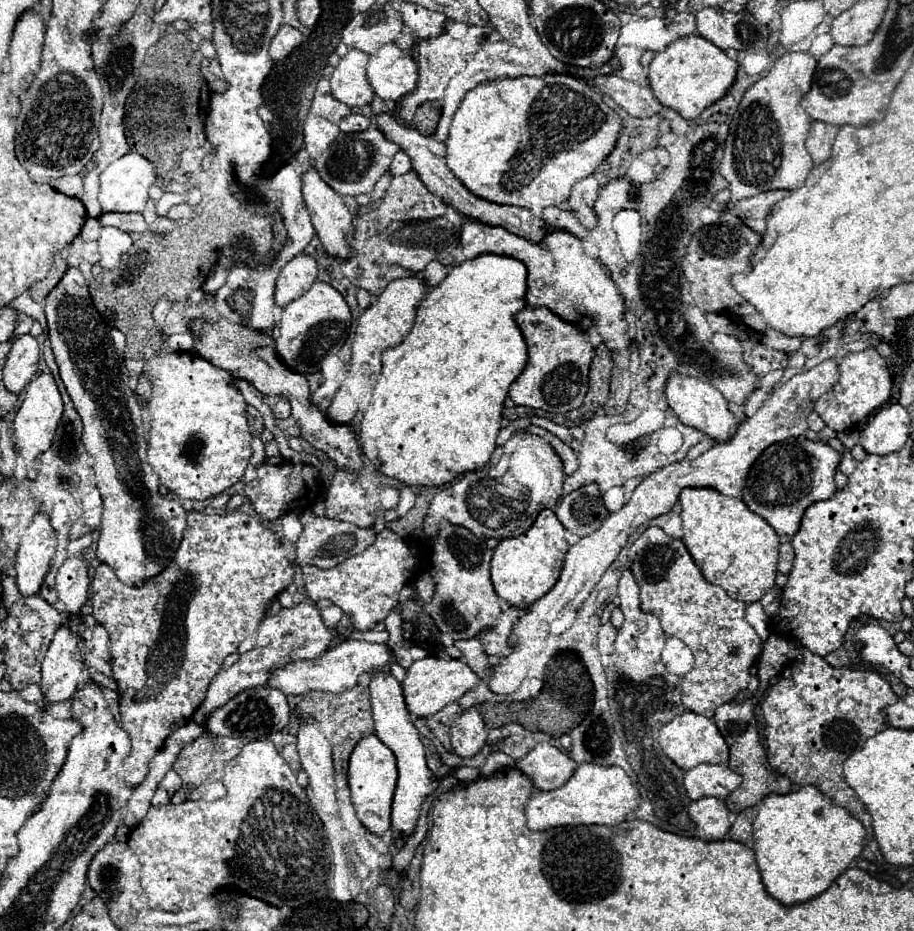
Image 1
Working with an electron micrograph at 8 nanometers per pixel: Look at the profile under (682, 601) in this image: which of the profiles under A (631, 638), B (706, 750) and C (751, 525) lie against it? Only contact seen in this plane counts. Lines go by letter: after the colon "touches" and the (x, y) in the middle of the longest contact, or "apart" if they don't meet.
A: touches (641, 605)
B: touches (699, 714)
C: touches (706, 578)

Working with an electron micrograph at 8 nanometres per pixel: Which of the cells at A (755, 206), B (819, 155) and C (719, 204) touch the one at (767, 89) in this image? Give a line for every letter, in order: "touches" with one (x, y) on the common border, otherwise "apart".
A: touches (757, 193)
B: touches (807, 147)
C: touches (729, 198)

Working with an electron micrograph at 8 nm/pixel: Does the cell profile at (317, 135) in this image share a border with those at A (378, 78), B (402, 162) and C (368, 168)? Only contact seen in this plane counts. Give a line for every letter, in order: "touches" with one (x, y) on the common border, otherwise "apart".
A: apart
B: apart
C: touches (329, 147)

